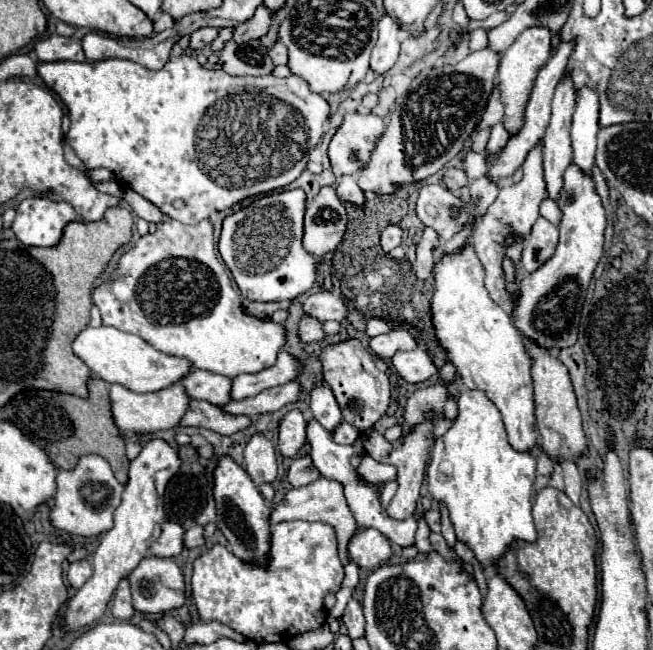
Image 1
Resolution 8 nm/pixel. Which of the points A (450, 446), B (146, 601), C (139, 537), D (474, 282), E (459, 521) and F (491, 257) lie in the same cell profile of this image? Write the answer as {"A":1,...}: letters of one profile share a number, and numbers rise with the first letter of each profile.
{"A":1,"B":2,"C":3,"D":4,"E":1,"F":5}

